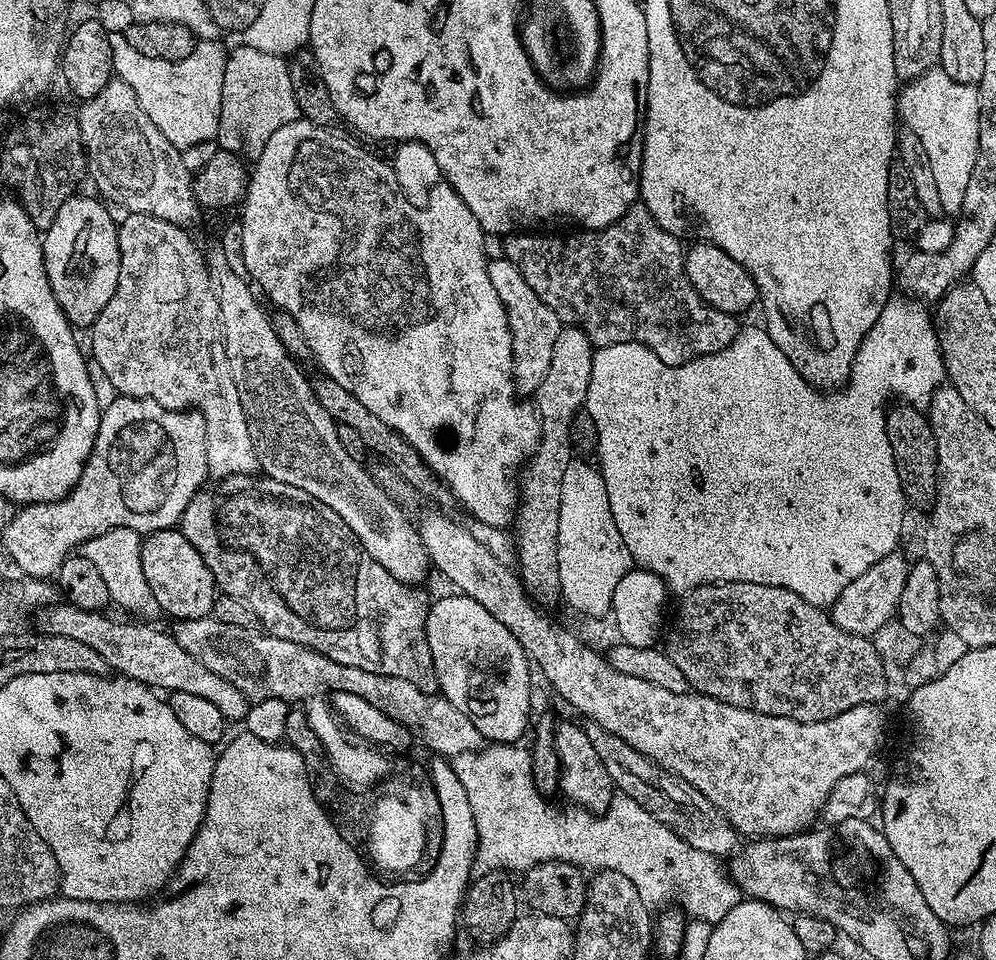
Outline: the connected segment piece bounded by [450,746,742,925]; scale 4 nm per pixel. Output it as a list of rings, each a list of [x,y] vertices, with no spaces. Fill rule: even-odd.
[[[483,746],[476,752],[460,753],[451,757],[450,763],[454,774],[458,776],[458,782],[466,790],[466,798],[470,798],[470,806],[476,823],[476,856],[472,860],[472,871],[476,876],[485,876],[493,870],[527,870],[535,864],[561,860],[570,862],[581,870],[618,870],[618,874],[626,874],[630,882],[638,890],[638,898],[650,910],[663,909],[668,899],[677,892],[684,896],[683,911],[689,917],[697,916],[700,920],[708,920],[709,925],[717,924],[726,914],[730,914],[728,908],[734,910],[732,904],[738,906],[742,899],[740,885],[734,883],[731,878],[720,869],[721,861],[710,853],[702,853],[700,850],[687,845],[682,838],[678,838],[673,830],[668,829],[652,817],[628,796],[613,795],[612,805],[603,812],[597,814],[586,808],[571,806],[564,812],[564,816],[554,809],[548,808],[545,793],[536,786],[536,780],[532,777],[532,754],[527,747],[521,746]]]

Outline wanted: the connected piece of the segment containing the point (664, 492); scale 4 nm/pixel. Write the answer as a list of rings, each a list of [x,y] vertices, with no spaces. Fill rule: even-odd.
[[[889,299],[878,322],[865,334],[854,358],[853,373],[848,383],[839,390],[827,391],[813,386],[774,346],[770,334],[763,327],[744,328],[737,331],[734,342],[726,350],[718,350],[709,356],[699,356],[686,364],[670,366],[658,358],[646,346],[634,342],[618,342],[614,346],[596,348],[592,353],[590,386],[584,399],[584,408],[596,427],[596,452],[600,455],[598,467],[606,482],[606,495],[610,498],[610,514],[614,514],[614,526],[622,534],[626,550],[630,550],[635,567],[658,574],[673,593],[687,594],[704,584],[729,584],[730,582],[754,582],[766,586],[789,588],[794,594],[809,600],[811,604],[830,606],[854,582],[856,576],[866,574],[874,562],[888,556],[897,547],[900,531],[904,528],[904,491],[898,482],[898,470],[894,462],[894,450],[888,437],[886,409],[891,396],[905,404],[924,406],[931,401],[936,389],[946,380],[944,358],[940,351],[940,337],[934,316],[915,299]]]

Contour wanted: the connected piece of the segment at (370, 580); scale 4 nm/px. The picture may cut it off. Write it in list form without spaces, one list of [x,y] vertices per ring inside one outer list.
[[[263,474],[225,476],[213,492],[201,490],[186,506],[178,525],[202,554],[202,562],[216,580],[223,595],[250,602],[258,614],[263,631],[290,642],[298,642],[346,666],[412,682],[428,693],[437,691],[434,662],[427,642],[427,614],[430,597],[420,586],[402,584],[358,542],[354,530],[306,490]]]

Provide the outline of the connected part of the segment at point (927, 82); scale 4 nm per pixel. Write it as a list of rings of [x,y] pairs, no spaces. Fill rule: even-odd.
[[[937,66],[905,83],[898,96],[898,116],[903,127],[918,134],[918,139],[934,166],[934,182],[942,197],[945,213],[963,213],[966,186],[974,174],[980,145],[980,94],[977,85],[963,84]]]

